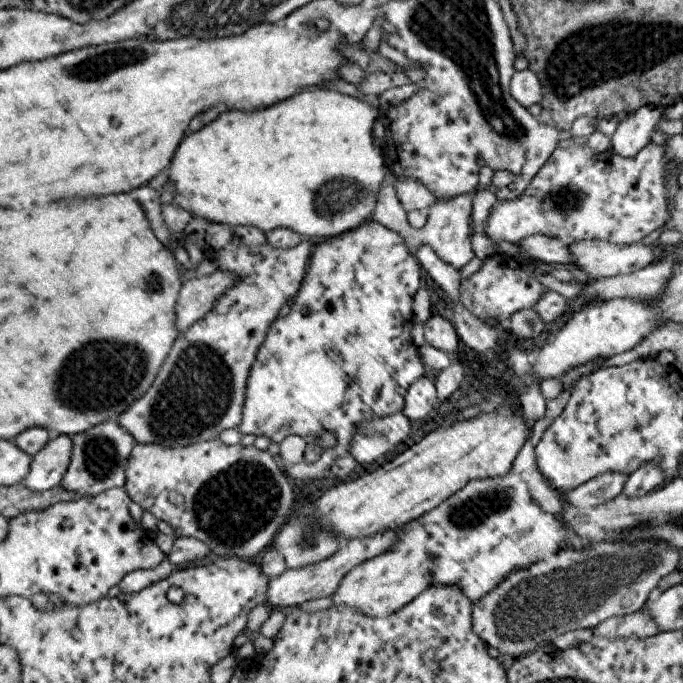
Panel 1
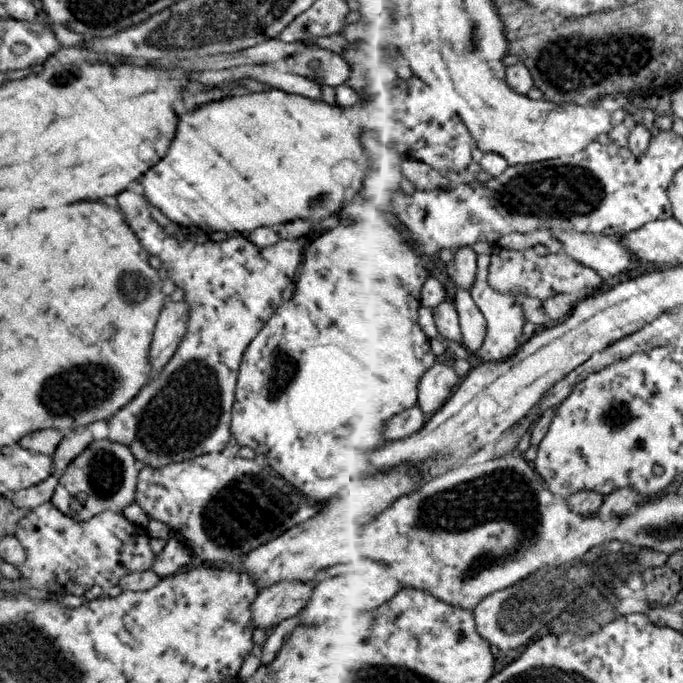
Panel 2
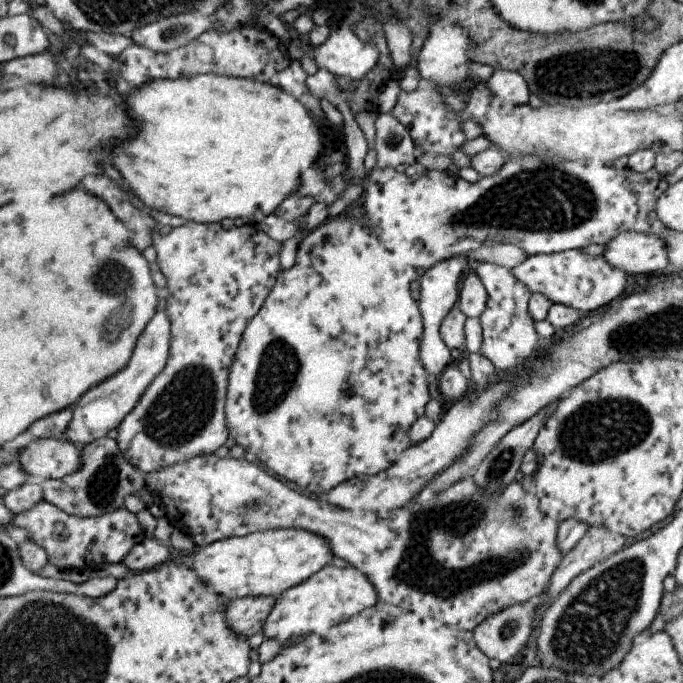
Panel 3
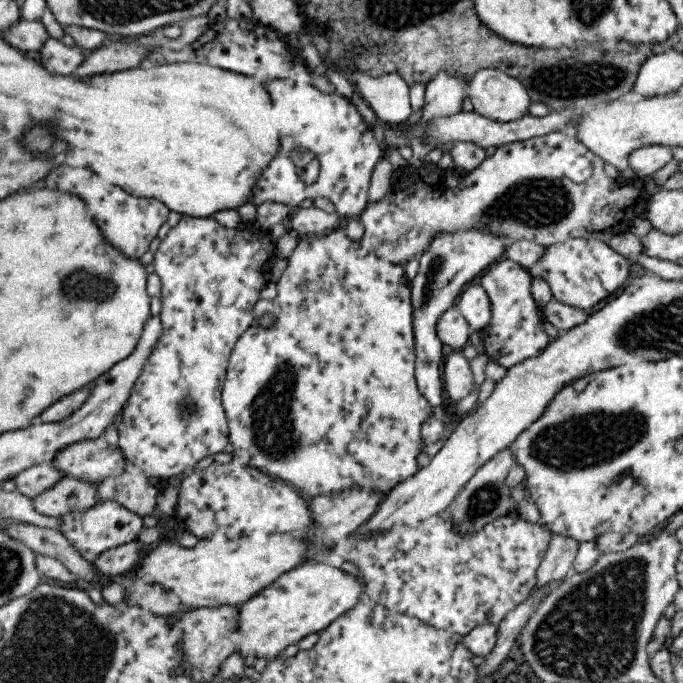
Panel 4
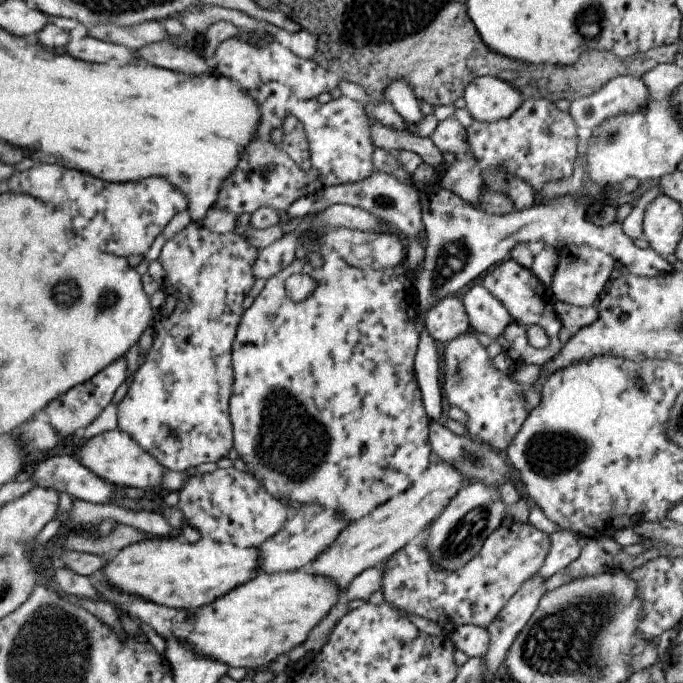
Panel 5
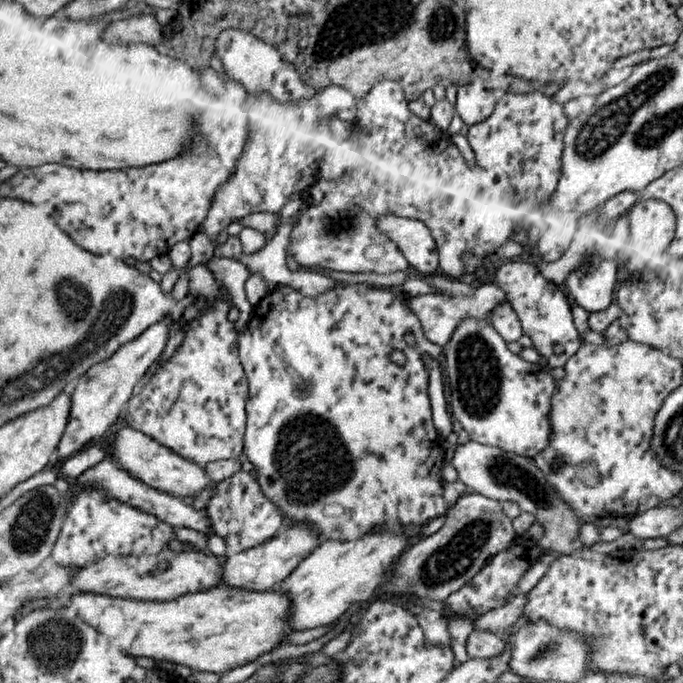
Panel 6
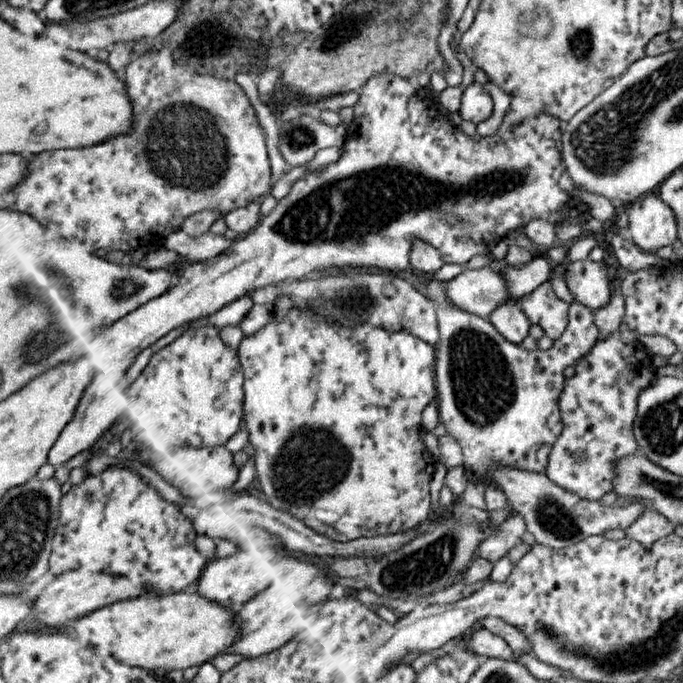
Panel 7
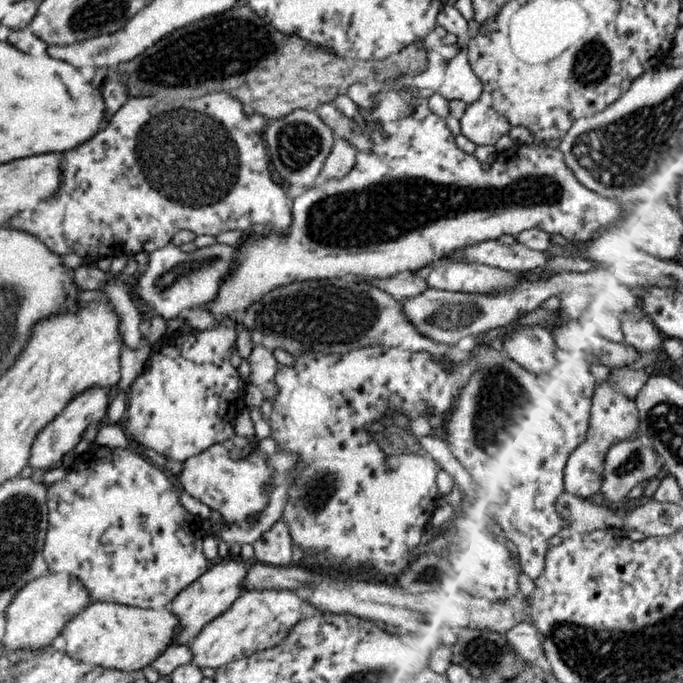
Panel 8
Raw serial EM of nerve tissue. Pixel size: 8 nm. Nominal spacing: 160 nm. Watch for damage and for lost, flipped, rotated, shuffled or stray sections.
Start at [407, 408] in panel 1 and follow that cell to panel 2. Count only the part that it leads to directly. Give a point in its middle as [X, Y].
[438, 382]

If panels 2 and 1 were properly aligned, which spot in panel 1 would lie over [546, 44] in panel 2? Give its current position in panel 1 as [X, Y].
[546, 51]

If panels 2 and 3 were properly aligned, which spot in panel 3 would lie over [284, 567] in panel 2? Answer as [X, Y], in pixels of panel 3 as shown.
[284, 560]

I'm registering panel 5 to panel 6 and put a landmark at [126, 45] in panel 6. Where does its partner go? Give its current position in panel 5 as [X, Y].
[133, 47]

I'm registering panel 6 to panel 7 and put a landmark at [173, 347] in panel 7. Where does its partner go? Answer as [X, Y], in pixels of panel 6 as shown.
[183, 355]

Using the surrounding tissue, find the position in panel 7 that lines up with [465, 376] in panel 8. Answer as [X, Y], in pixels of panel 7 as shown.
[465, 364]

